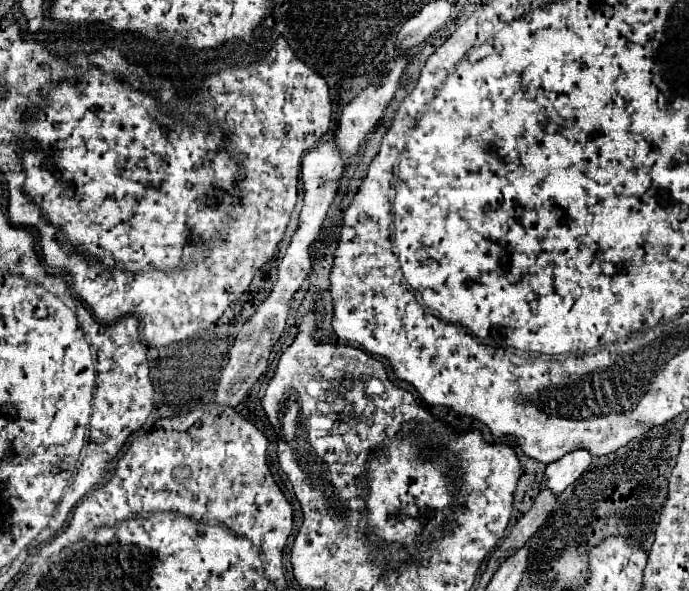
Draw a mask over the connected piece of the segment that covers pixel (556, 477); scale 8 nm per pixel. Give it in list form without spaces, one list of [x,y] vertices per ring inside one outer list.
[[[576,449],[574,453],[568,453],[546,467],[542,485],[550,489],[554,495],[560,495],[568,485],[572,485],[586,471],[590,461],[592,459],[584,449]]]

